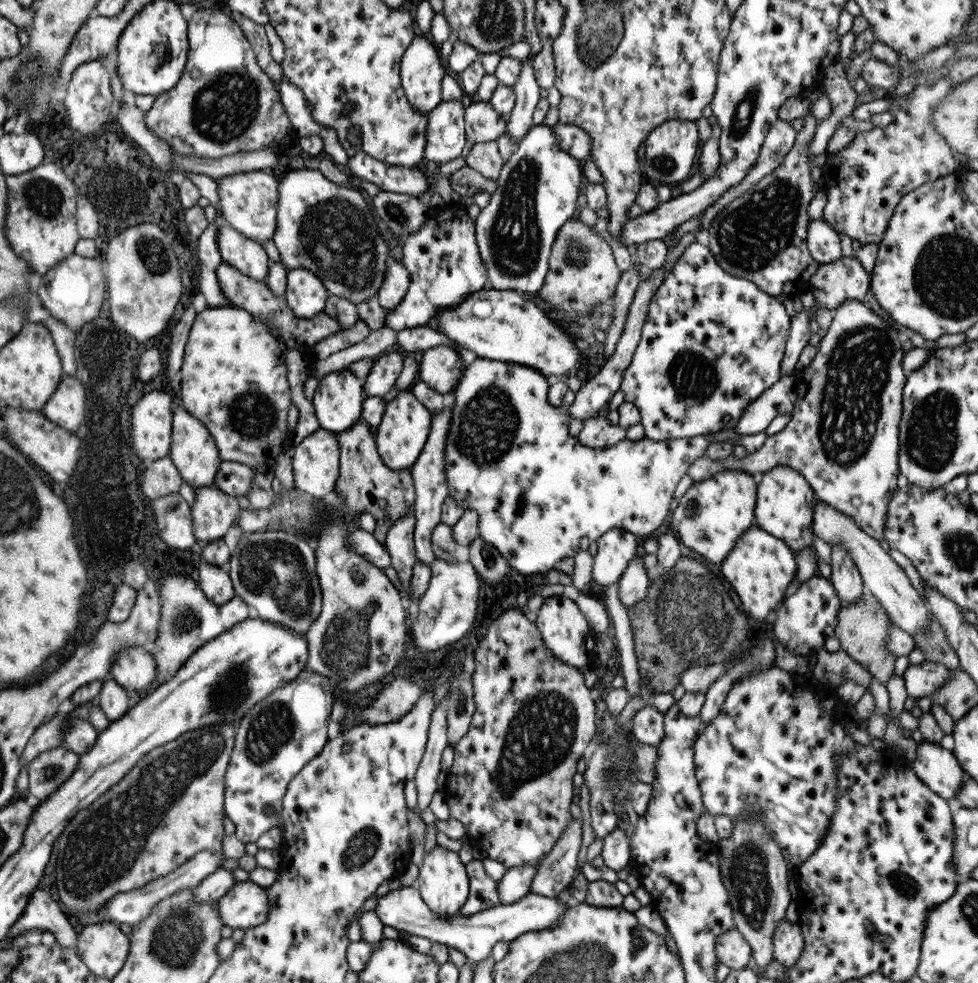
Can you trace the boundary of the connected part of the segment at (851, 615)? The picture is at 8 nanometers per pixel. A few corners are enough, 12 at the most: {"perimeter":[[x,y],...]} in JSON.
{"perimeter":[[862,594],[837,609],[840,650],[885,685],[889,618]]}

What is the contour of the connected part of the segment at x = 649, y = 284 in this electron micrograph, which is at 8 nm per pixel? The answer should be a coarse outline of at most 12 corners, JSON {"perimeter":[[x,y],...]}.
{"perimeter":[[662,266],[639,285],[622,335],[598,372],[567,407],[587,420],[608,404],[640,339],[649,301],[666,275]]}

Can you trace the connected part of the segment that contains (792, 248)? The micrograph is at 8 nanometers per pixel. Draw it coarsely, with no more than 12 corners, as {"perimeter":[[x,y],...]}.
{"perimeter":[[807,112],[773,172],[710,220],[729,276],[777,297],[809,288],[816,189]]}

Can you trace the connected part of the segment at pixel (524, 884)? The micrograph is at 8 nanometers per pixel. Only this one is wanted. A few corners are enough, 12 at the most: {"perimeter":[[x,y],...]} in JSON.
{"perimeter":[[536,866],[509,868],[497,882],[499,904],[530,892]]}

